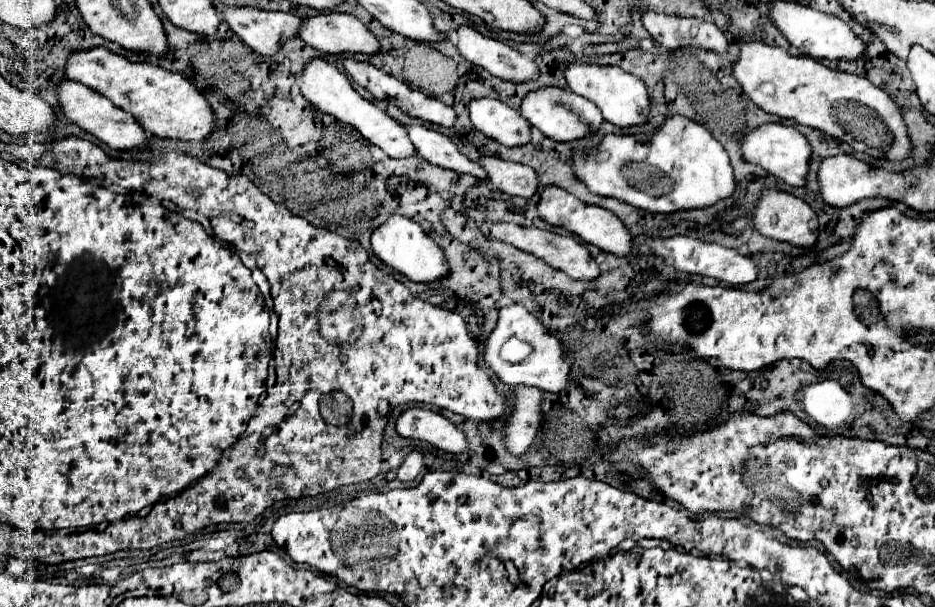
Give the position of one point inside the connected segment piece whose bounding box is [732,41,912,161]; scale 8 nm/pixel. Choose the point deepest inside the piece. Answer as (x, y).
(847, 106)

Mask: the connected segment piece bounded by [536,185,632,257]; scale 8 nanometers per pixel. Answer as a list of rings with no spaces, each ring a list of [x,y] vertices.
[[[554,185],[544,187],[540,193],[540,201],[536,203],[536,211],[538,211],[542,221],[556,225],[556,227],[564,227],[566,231],[578,235],[580,239],[584,239],[586,243],[590,243],[602,251],[608,251],[608,253],[614,253],[620,257],[630,253],[632,235],[628,233],[628,229],[620,223],[620,219],[612,211],[602,209],[598,205],[586,205],[560,187],[554,187]]]

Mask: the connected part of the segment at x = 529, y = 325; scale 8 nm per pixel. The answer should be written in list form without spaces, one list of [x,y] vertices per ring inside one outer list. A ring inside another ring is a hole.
[[[508,305],[500,309],[498,323],[490,337],[484,341],[484,363],[492,375],[508,387],[526,385],[552,393],[564,389],[570,371],[570,367],[564,363],[564,349],[560,339],[550,335],[544,325],[522,305]],[[510,355],[514,355],[514,359]]]

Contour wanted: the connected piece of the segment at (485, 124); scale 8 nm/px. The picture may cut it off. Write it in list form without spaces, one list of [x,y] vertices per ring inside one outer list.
[[[472,99],[470,121],[486,137],[496,139],[506,147],[524,145],[530,141],[530,125],[526,119],[498,99]]]

